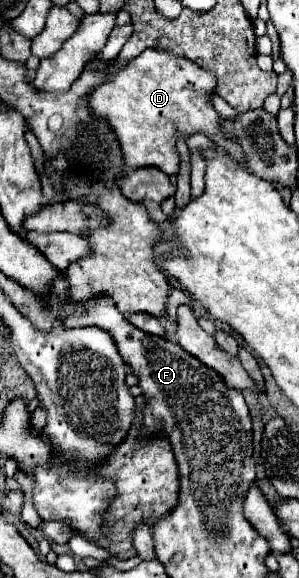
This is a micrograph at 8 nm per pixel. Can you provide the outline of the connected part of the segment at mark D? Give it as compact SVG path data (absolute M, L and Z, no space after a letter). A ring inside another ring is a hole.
M145 50L131 60L121 72L109 76L89 96L93 114L109 120L113 132L119 136L125 164L131 170L159 168L173 176L179 172L177 136L191 136L201 132L209 136L219 148L223 148L237 162L245 162L241 144L225 136L219 114L211 104L211 96L217 88L217 76L203 70L187 58L175 58L165 50Z

